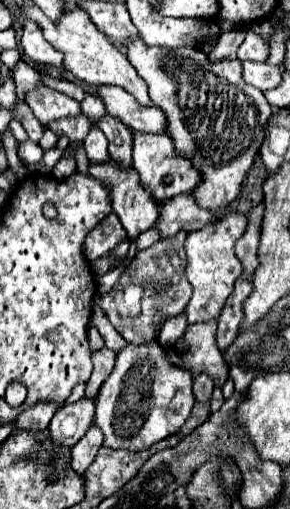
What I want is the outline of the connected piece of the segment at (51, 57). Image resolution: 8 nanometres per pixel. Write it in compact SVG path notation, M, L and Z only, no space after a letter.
M30 19L24 21L22 27L22 39L20 39L20 47L24 51L24 55L28 59L32 59L34 63L44 63L44 65L62 65L62 53L56 51L44 37L42 31L36 23L32 23Z

